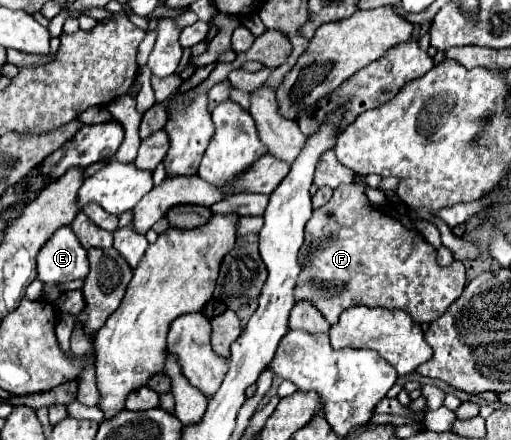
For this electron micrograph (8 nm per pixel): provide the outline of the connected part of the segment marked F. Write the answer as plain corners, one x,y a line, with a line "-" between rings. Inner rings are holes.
363,178
361,182
341,184
339,188
335,188
327,204
313,210
313,216
305,226
305,244
299,252
303,270
295,288
295,300
313,300
313,304
321,310
329,324
337,324
343,310
359,304
365,304
369,308
405,310
417,324
433,322
461,296
467,280
465,266
461,262
451,262
449,266
441,268
435,256
437,252
425,238
417,236
417,232
405,228
401,222
371,208
365,196

